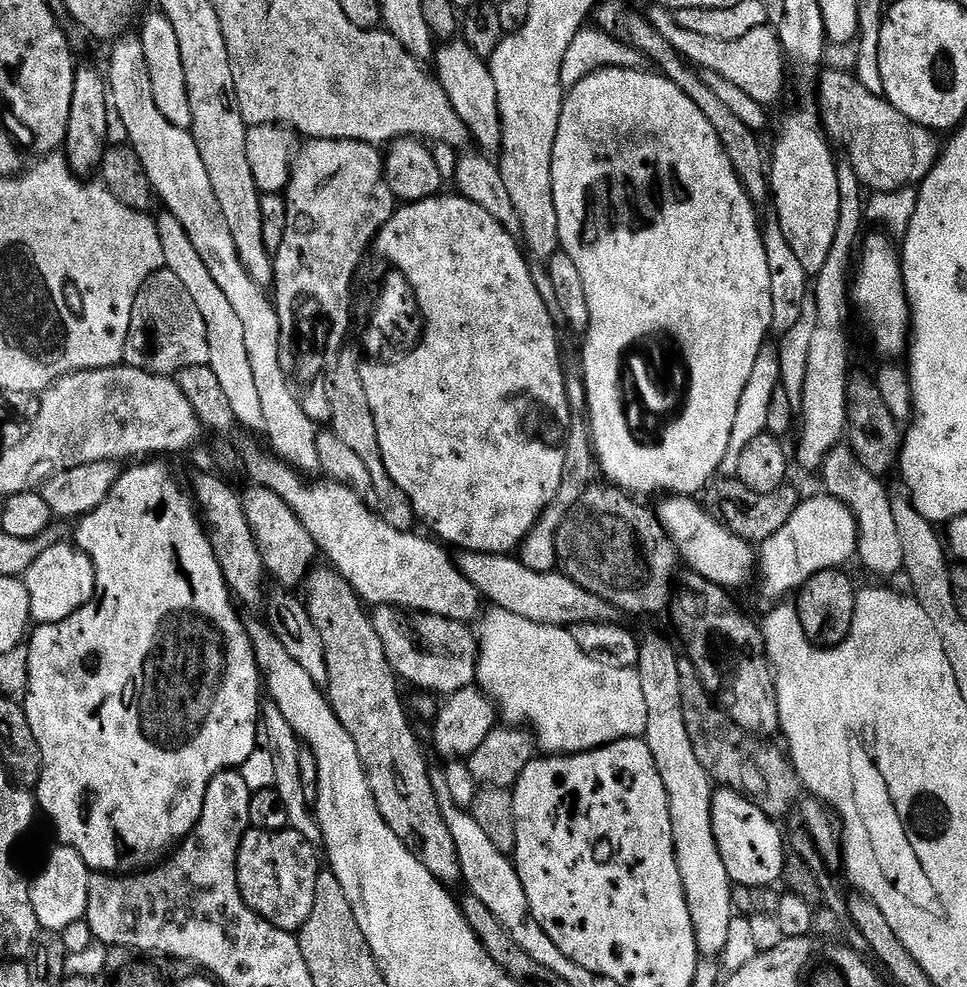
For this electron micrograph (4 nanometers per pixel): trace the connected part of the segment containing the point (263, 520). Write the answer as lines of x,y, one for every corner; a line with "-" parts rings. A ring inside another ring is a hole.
248,486
248,489
243,489
242,499
250,530
254,530
254,538
258,542
258,554
262,554
265,573
271,579
273,576
281,589
296,590
299,584
301,587
318,560
318,549
310,530
302,526
298,514
294,514
294,510
274,494
274,490

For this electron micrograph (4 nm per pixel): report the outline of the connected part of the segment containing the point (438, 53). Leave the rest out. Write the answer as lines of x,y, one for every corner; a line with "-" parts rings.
457,38
441,43
435,49
435,64
434,75
439,80
442,90
446,90
450,106
454,106
462,122
466,122
469,137
480,147
477,149
488,154
499,153
502,142
502,118
498,114
498,89
494,86
489,61
474,54
474,50
470,50
470,46
464,43
463,39

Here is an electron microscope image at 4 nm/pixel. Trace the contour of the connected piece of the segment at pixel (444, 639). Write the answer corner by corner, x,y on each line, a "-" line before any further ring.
385,604
379,605
370,619
378,638
382,638
382,650
386,650
390,666
401,681
409,680
430,694
451,694
473,687
478,636
473,629
472,632
468,629
471,627
465,621
391,608

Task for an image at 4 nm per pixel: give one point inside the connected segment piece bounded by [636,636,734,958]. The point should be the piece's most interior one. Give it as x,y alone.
708,889

